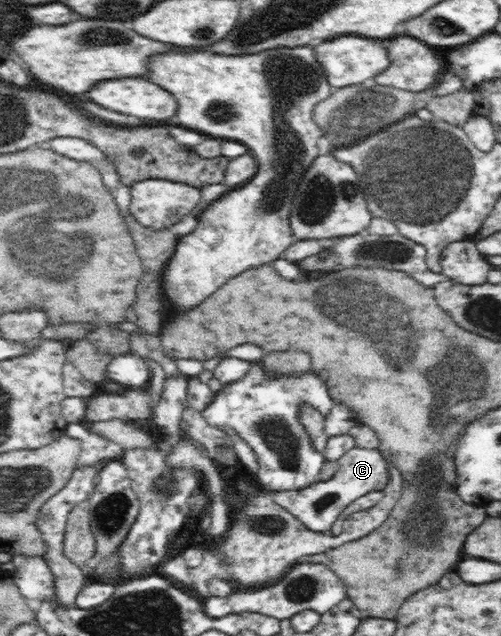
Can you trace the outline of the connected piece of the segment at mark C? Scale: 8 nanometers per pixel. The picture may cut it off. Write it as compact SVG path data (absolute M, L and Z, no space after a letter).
M353 447L337 460L335 475L327 481L318 481L305 489L297 491L269 491L268 494L293 514L308 530L315 533L329 532L338 520L340 512L357 498L374 491L383 491L390 480L389 464L385 455L378 450L366 450L365 447Z

